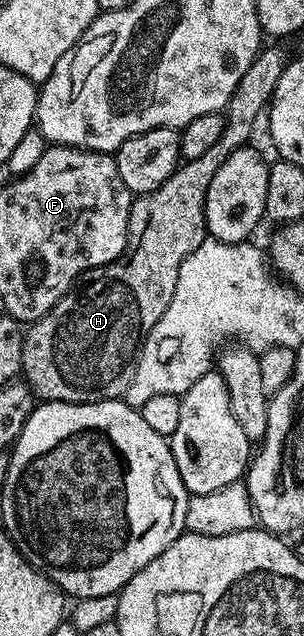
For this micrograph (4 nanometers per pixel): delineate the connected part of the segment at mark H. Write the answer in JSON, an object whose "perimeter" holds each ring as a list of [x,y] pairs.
{"perimeter":[[[266,46],[259,51],[252,66],[244,70],[244,78],[240,78],[230,103],[224,109],[226,125],[220,138],[216,138],[216,142],[208,146],[200,158],[179,163],[178,169],[170,175],[168,182],[164,182],[164,186],[141,193],[130,208],[130,236],[126,239],[126,249],[112,263],[95,268],[64,298],[60,298],[60,302],[56,302],[56,306],[52,306],[44,318],[35,320],[25,329],[22,376],[39,401],[91,404],[125,397],[136,374],[144,334],[150,332],[168,310],[172,294],[176,294],[176,278],[184,258],[188,258],[188,254],[192,254],[192,250],[196,250],[196,246],[208,238],[204,202],[208,198],[212,177],[216,175],[216,170],[220,170],[220,166],[224,166],[224,162],[228,162],[228,154],[251,143],[254,123],[261,112],[263,115],[267,111],[276,82],[280,82],[280,74],[284,74],[287,63],[288,55],[282,48]]]}

